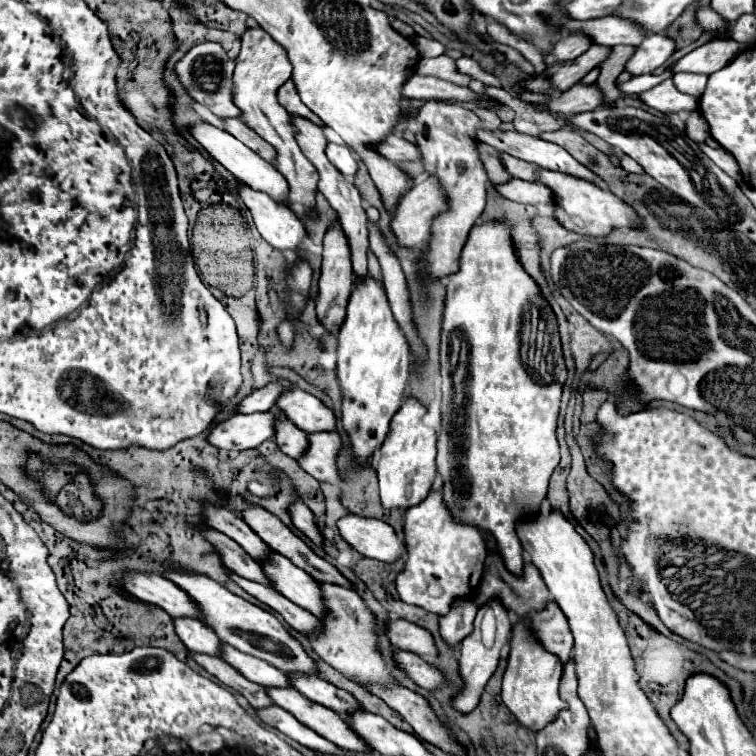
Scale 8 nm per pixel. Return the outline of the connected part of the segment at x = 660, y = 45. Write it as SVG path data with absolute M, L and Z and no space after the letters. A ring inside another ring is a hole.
M651 34L649 40L645 40L645 44L637 46L637 52L633 54L625 70L631 72L633 76L653 74L675 54L675 50L677 50L677 44L673 38L665 34Z

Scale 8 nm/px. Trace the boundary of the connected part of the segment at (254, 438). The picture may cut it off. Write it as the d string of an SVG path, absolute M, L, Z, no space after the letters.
M281 410L235 414L233 418L217 424L209 432L209 442L221 450L247 450L257 448L265 440L275 438L275 422L283 420Z

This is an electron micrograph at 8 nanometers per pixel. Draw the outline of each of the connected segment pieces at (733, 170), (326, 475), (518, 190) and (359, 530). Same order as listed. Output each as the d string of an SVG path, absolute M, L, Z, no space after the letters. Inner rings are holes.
M703 144L701 146L701 150L717 164L717 166L721 166L723 168L723 172L727 172L733 180L737 180L737 182L741 182L743 178L741 178L741 172L739 172L739 166L735 164L735 158L727 152L727 150L721 150L721 148L709 148L707 144Z
M337 432L313 434L309 436L309 456L305 456L305 460L299 460L299 464L319 482L335 482L341 480L337 468L337 458L341 450L343 442Z
M511 180L509 184L495 186L501 196L521 202L521 204L553 204L553 192L549 186L539 182L525 182L525 180Z
M347 514L337 522L341 536L365 558L395 562L407 554L405 542L395 534L395 530L375 518L363 518L357 514Z

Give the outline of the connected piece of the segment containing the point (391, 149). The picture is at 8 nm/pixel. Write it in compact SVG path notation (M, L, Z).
M397 134L387 136L387 140L383 144L377 144L377 150L383 156L387 156L387 160L393 160L393 162L405 162L405 160L413 160L413 162L419 160L421 162L423 160L417 144L405 140L403 136L397 136Z

